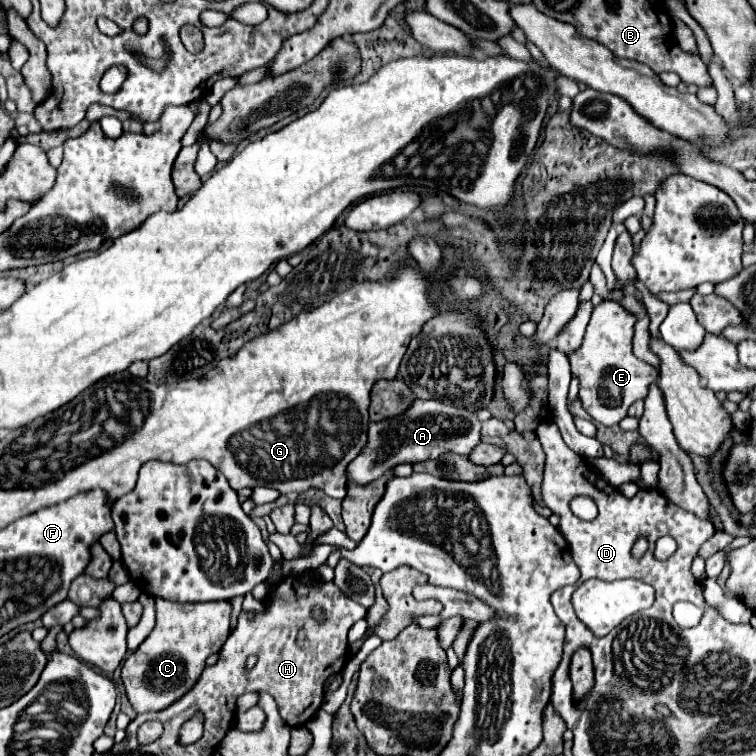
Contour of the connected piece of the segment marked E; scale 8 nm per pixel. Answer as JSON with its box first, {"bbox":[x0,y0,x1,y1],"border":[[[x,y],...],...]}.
{"bbox":[570,302,656,426],"border":[[[600,302],[590,318],[590,324],[586,328],[586,336],[582,346],[570,354],[570,366],[572,366],[572,374],[580,378],[580,400],[584,410],[590,414],[590,418],[596,424],[604,424],[604,426],[614,426],[618,424],[624,416],[626,410],[636,402],[636,400],[644,400],[648,396],[648,388],[656,382],[656,370],[654,366],[638,360],[632,354],[632,336],[634,336],[634,324],[638,322],[638,318],[630,312],[626,312],[618,302]]]}

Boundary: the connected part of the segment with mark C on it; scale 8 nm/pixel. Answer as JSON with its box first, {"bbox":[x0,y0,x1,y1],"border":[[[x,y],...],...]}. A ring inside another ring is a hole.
{"bbox":[122,598,230,714],"border":[[[156,598],[154,630],[150,632],[148,640],[144,640],[144,644],[140,644],[140,648],[126,658],[122,666],[122,682],[126,686],[130,704],[138,714],[166,708],[168,704],[176,702],[178,696],[184,696],[192,684],[196,684],[200,672],[206,666],[206,658],[218,652],[230,636],[230,610],[230,602],[180,604]]]}

